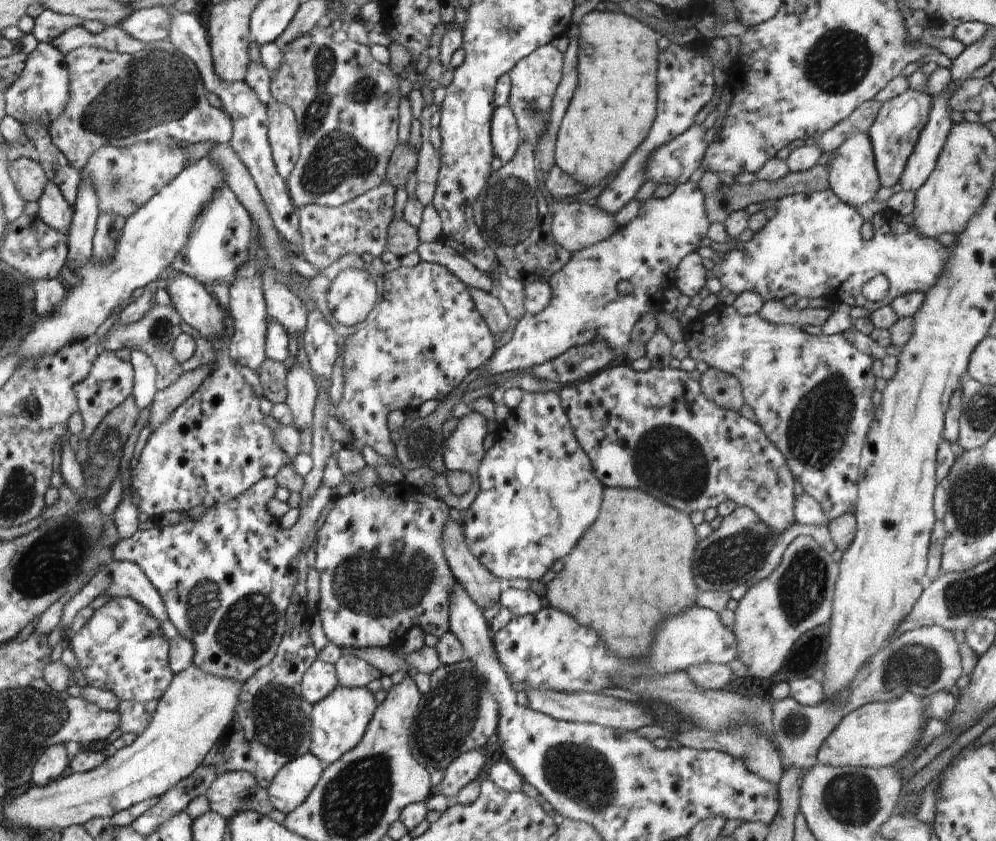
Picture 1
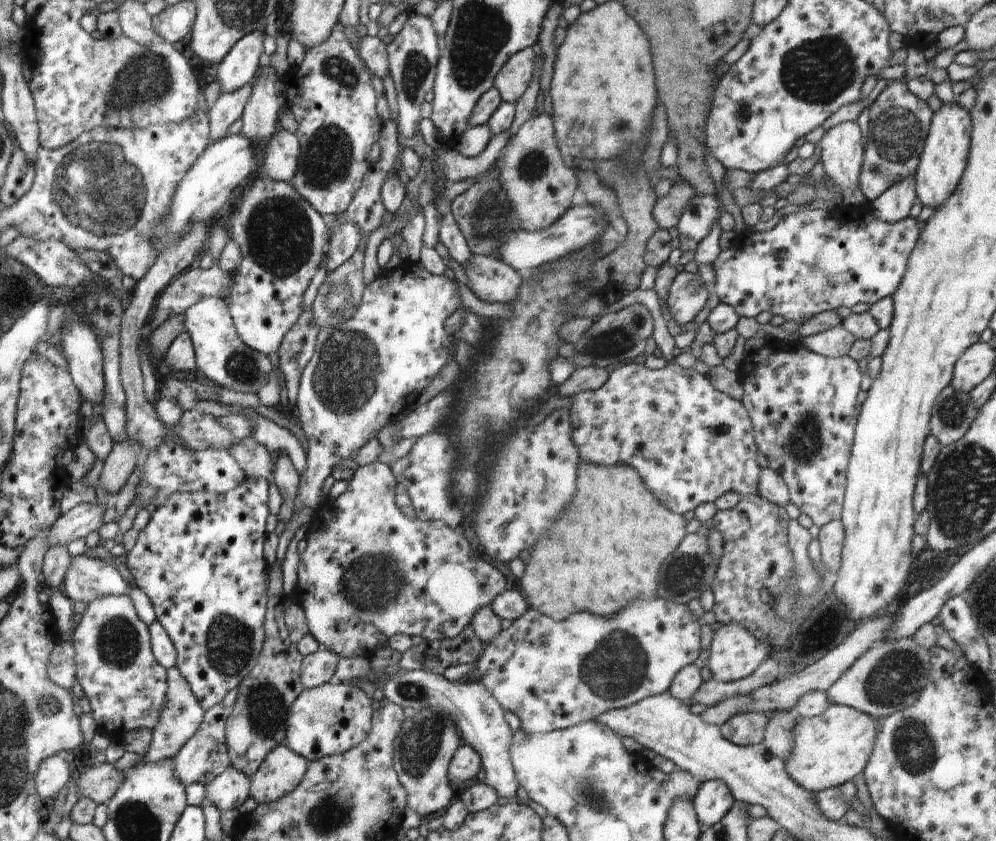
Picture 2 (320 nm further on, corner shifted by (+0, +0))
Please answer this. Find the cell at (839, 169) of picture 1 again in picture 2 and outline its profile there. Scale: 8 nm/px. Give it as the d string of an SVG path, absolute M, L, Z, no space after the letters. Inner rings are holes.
M846 121L836 124L823 134L818 143L822 146L820 159L823 162L825 175L837 187L840 187L841 194L839 200L844 205L852 205L858 209L866 200L863 192L860 190L859 174L864 160L863 152L865 147L862 146L862 134L857 121Z

